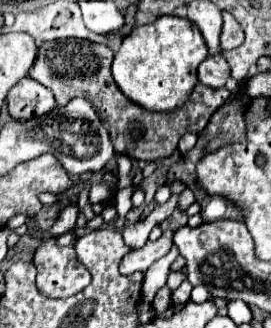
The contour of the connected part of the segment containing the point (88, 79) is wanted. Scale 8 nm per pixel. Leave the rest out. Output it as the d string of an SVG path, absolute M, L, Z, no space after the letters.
M86 39L46 41L38 49L38 57L30 69L30 77L54 93L56 105L66 105L74 97L88 99L100 115L104 127L108 129L116 153L132 157L136 161L162 161L170 157L178 149L180 137L188 131L200 133L208 125L212 113L220 109L232 95L226 87L212 89L198 83L192 91L192 97L180 109L170 113L152 113L136 107L120 93L110 73L112 59L114 51L110 47Z

